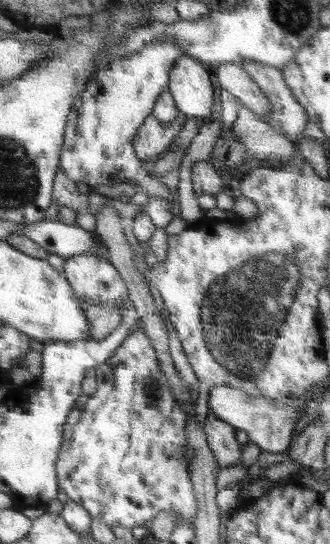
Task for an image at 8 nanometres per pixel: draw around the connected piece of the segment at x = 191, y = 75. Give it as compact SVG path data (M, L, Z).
M182 55L169 71L169 92L179 111L190 117L208 119L214 105L212 81L196 59Z

